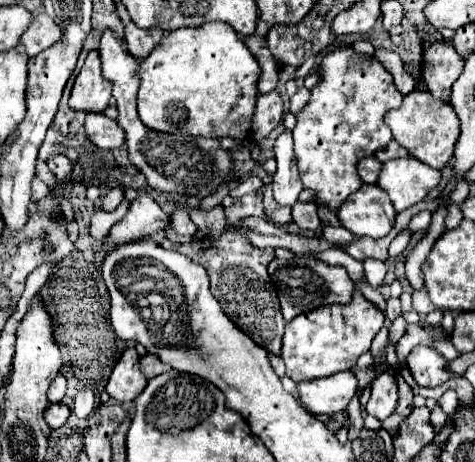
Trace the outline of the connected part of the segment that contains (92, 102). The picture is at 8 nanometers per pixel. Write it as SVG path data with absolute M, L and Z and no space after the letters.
M97 50L89 52L75 86L71 90L69 106L81 112L103 112L109 106L113 84L101 74L101 60Z

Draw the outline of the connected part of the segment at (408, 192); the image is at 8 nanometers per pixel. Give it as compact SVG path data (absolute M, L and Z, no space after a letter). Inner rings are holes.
M413 156L395 158L383 164L377 186L385 190L397 212L421 202L431 188L439 184L441 172L419 162Z

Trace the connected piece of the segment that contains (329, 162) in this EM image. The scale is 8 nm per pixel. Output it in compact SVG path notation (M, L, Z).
M337 48L329 52L321 66L321 82L311 90L311 100L297 114L297 126L293 128L295 138L295 156L301 172L301 180L305 188L317 190L317 204L329 204L331 210L337 210L349 194L361 188L361 178L357 174L357 162L363 156L375 154L375 150L385 148L393 136L389 126L385 126L383 116L391 108L399 108L403 96L397 92L393 84L393 76L383 68L383 64L369 54L357 54L353 48Z

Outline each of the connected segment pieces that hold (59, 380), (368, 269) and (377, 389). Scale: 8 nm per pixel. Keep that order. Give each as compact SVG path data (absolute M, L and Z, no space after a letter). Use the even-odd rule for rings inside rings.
M59 374L49 386L49 402L57 404L63 400L63 396L65 396L65 378Z
M369 258L369 260L363 262L363 266L365 266L365 276L367 276L369 284L371 286L381 286L383 284L383 278L387 274L387 264Z
M383 372L371 384L371 398L367 402L367 414L385 420L397 408L397 380Z

